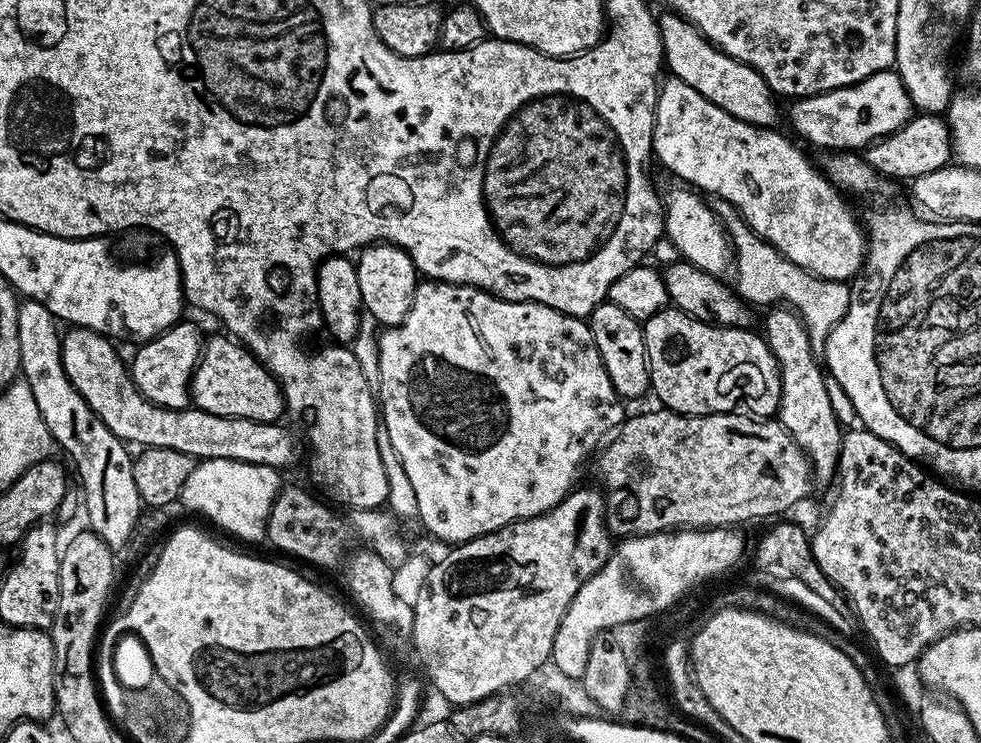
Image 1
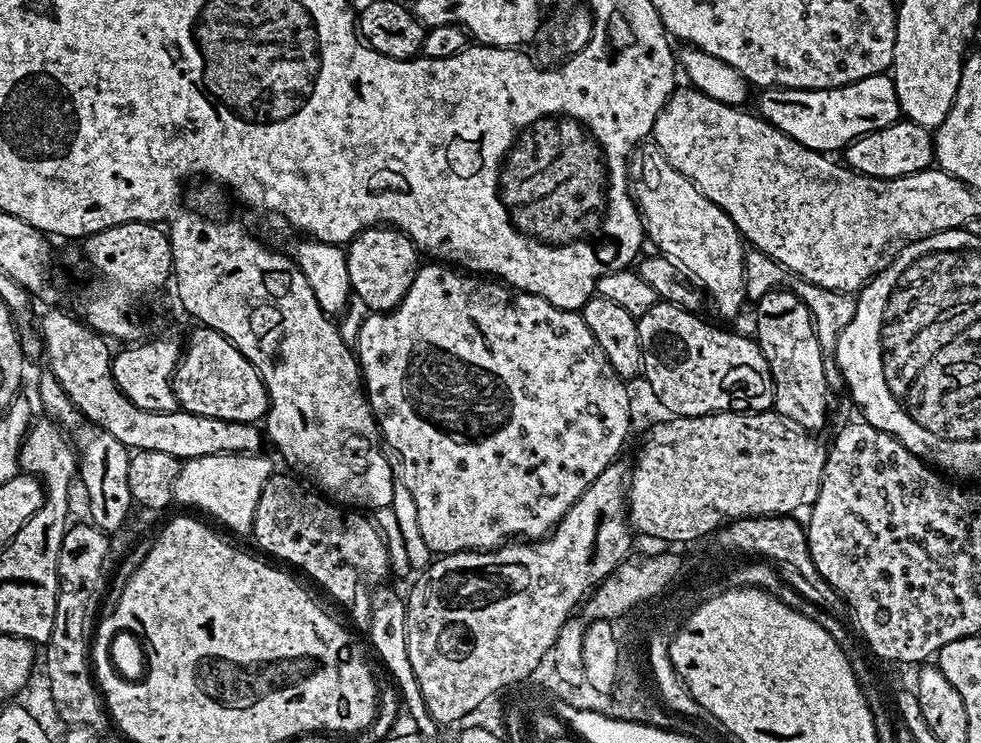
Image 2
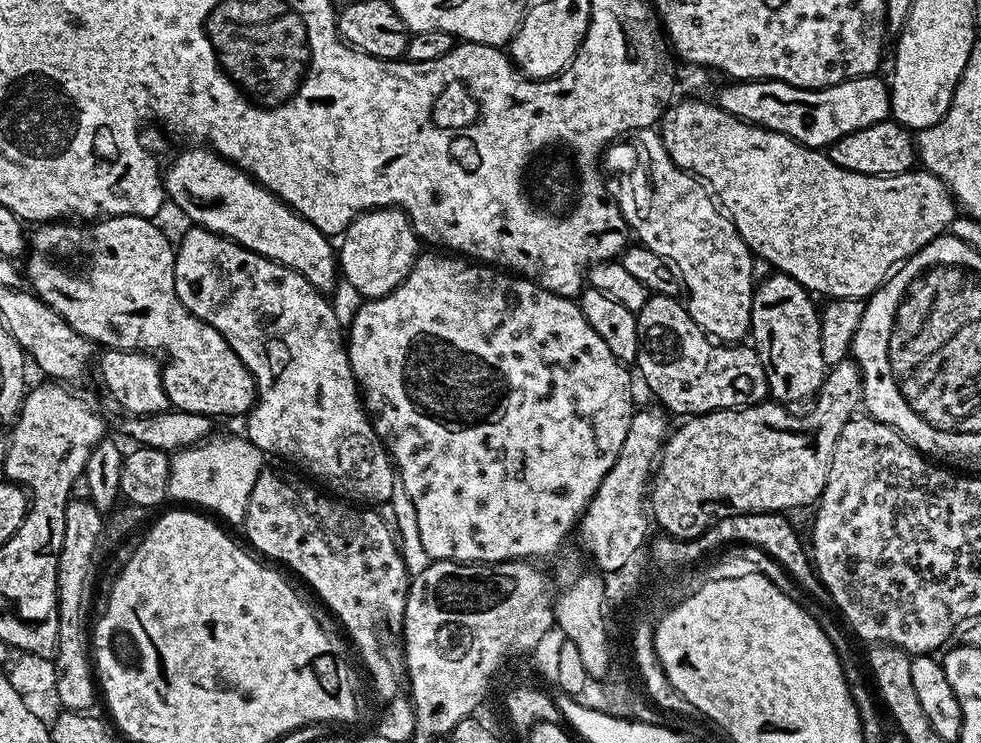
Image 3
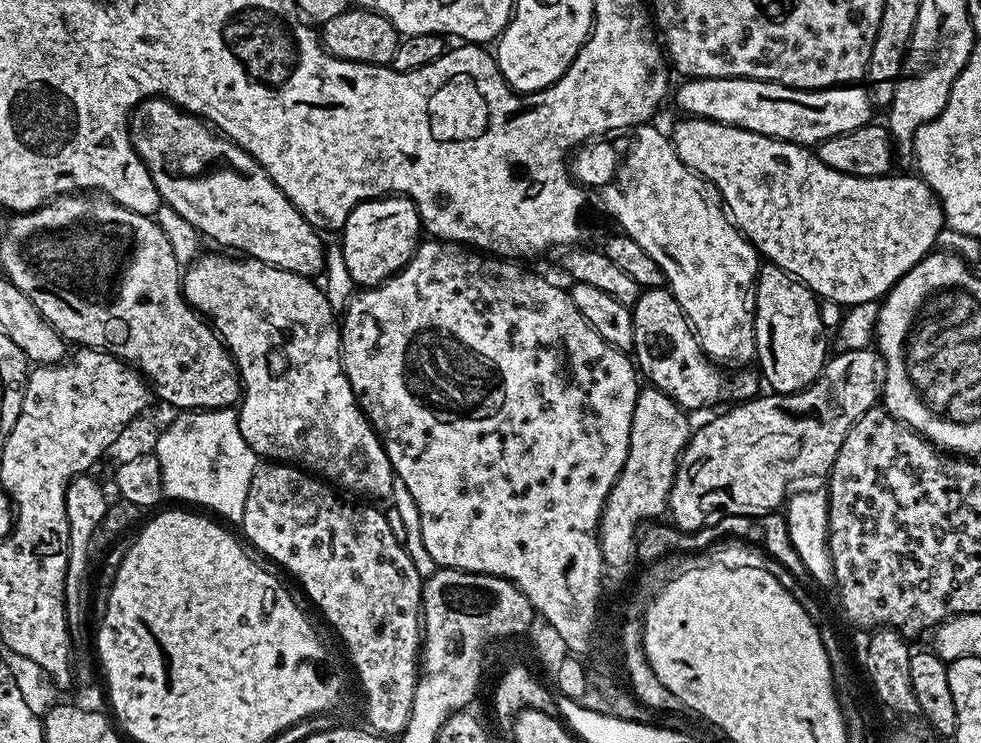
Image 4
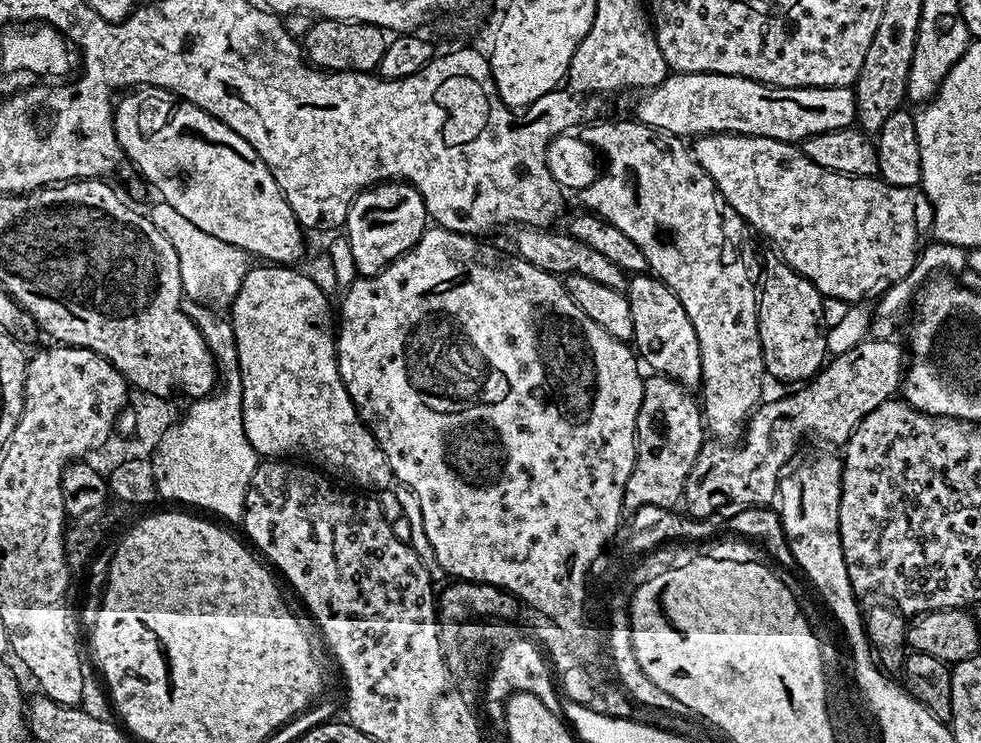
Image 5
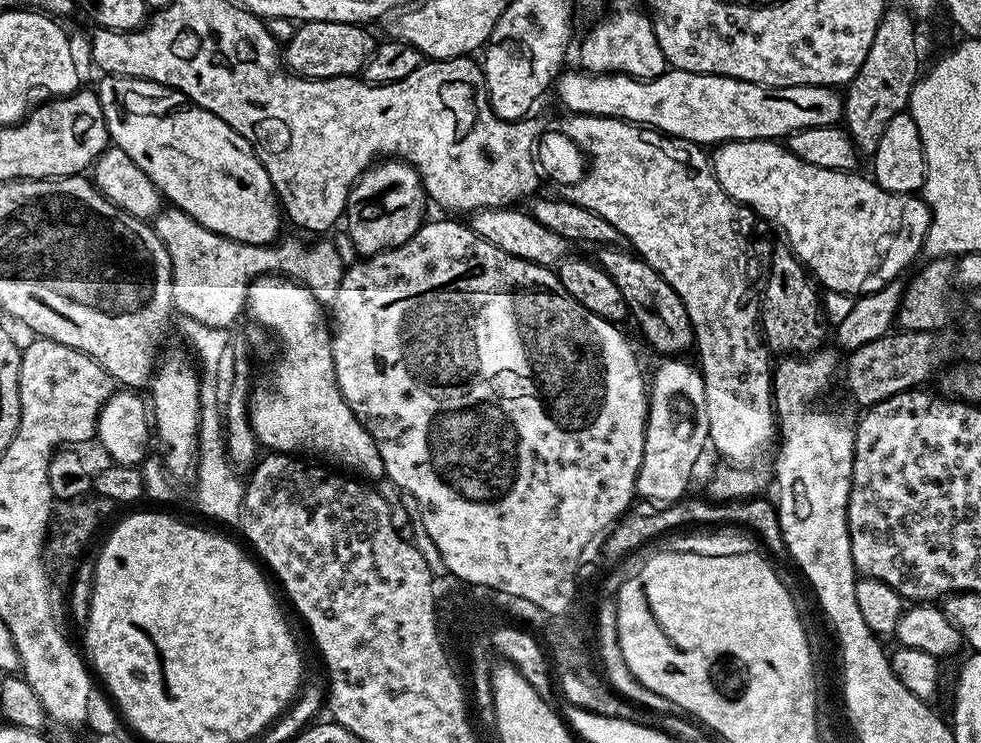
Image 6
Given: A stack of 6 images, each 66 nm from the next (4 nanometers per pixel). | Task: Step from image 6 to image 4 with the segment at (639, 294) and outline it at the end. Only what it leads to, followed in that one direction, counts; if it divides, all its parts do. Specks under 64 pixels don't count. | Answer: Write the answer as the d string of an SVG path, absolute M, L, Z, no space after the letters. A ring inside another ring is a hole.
M667 287L641 291L632 308L634 342L632 348L639 371L648 375L647 383L671 396L680 409L704 408L716 404L724 392L724 376L700 347L688 317Z

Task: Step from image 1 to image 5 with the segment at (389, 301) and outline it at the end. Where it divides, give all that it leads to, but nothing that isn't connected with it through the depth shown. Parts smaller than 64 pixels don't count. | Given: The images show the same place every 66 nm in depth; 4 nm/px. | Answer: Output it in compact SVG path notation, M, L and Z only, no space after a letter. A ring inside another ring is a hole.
M381 182L359 192L348 211L348 252L360 276L376 276L417 244L429 227L430 217L422 194L407 182Z

